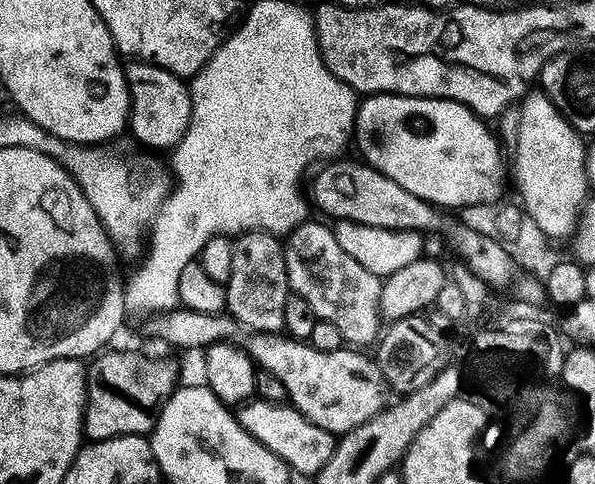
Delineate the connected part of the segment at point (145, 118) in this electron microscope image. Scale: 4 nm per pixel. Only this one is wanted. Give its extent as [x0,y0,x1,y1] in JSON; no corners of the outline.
[123,59,191,151]

